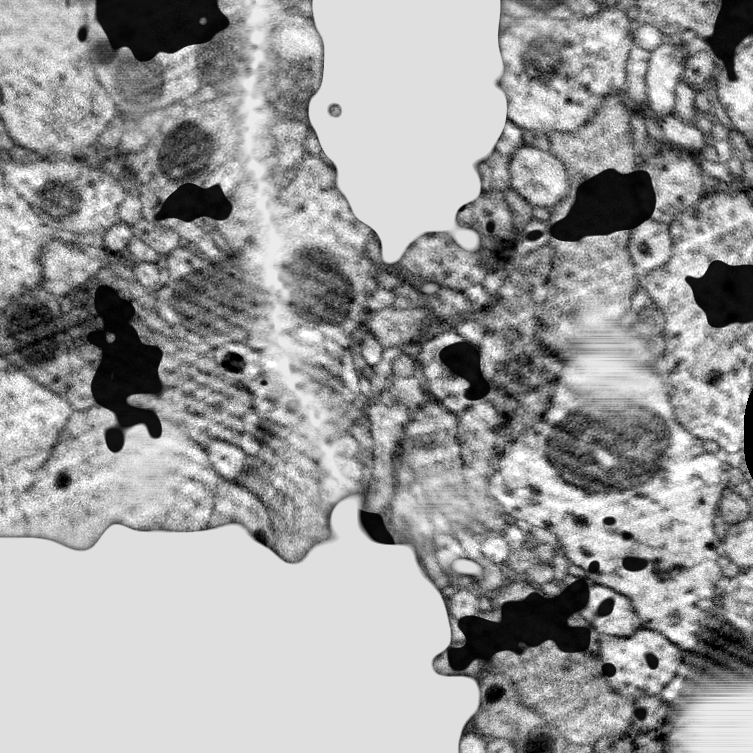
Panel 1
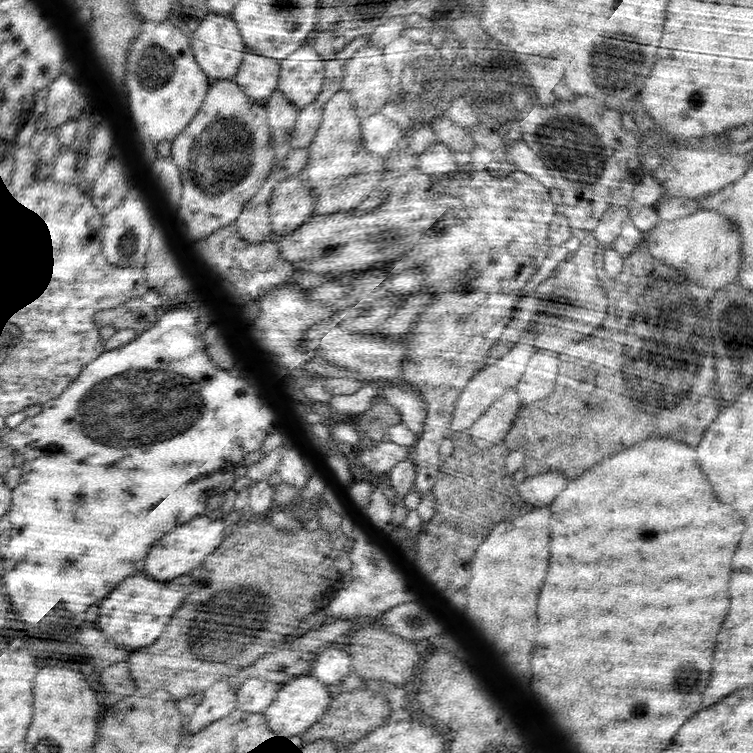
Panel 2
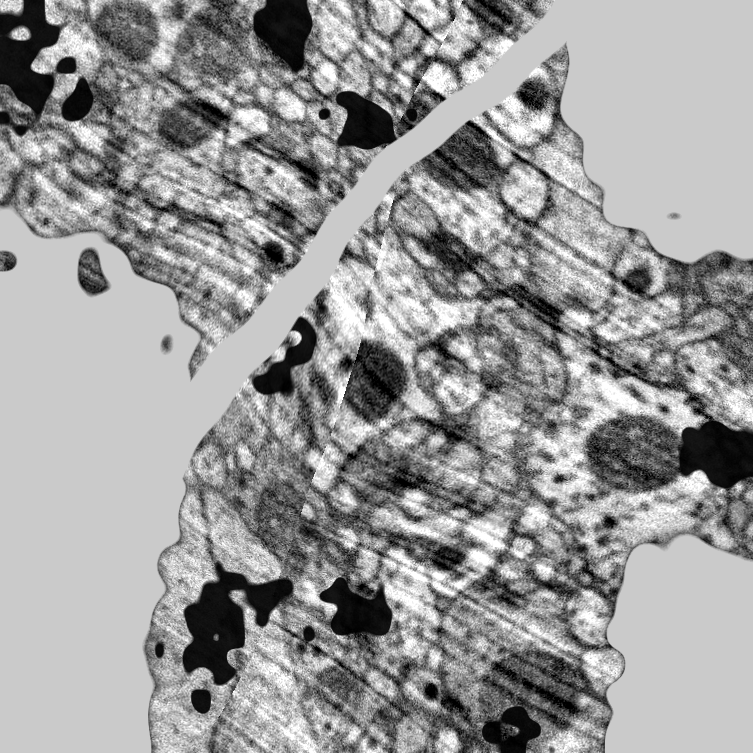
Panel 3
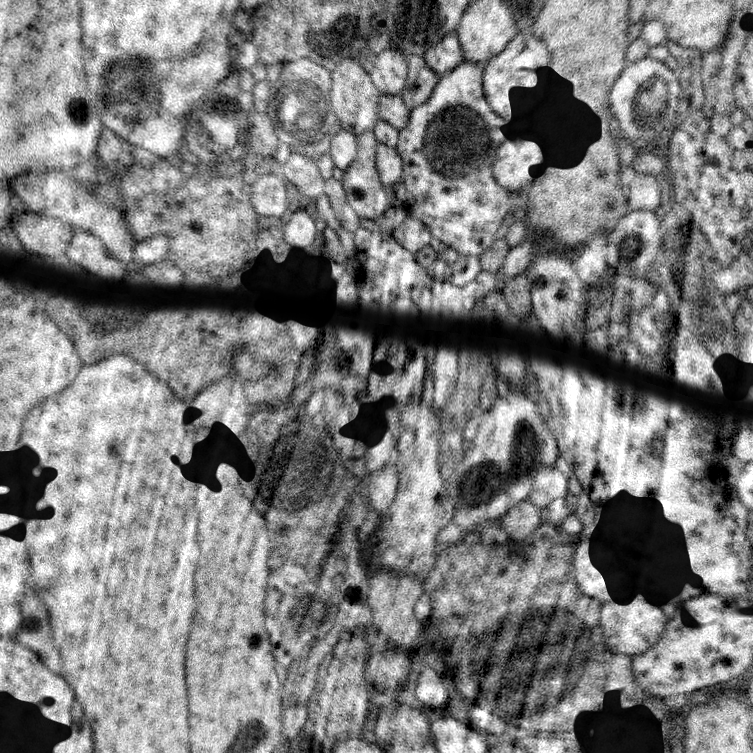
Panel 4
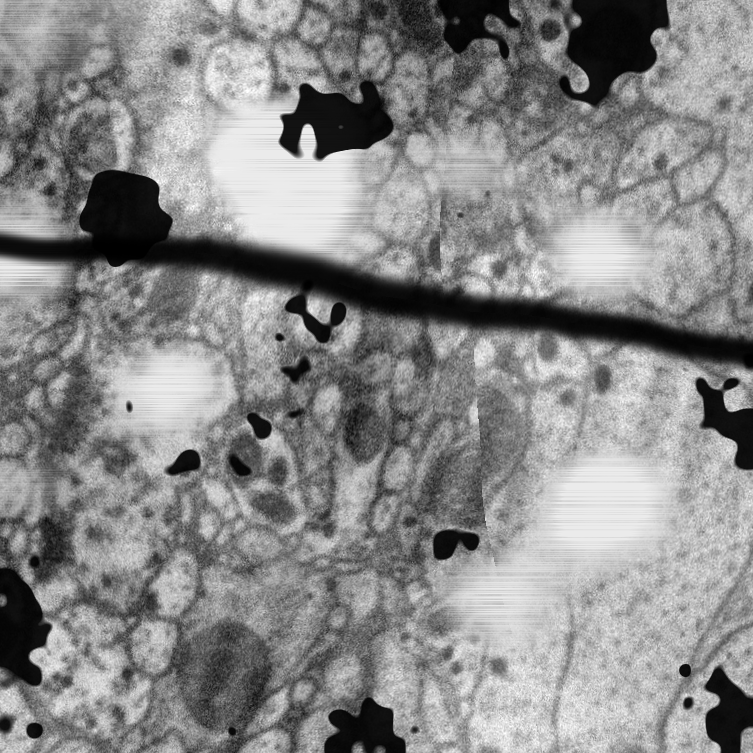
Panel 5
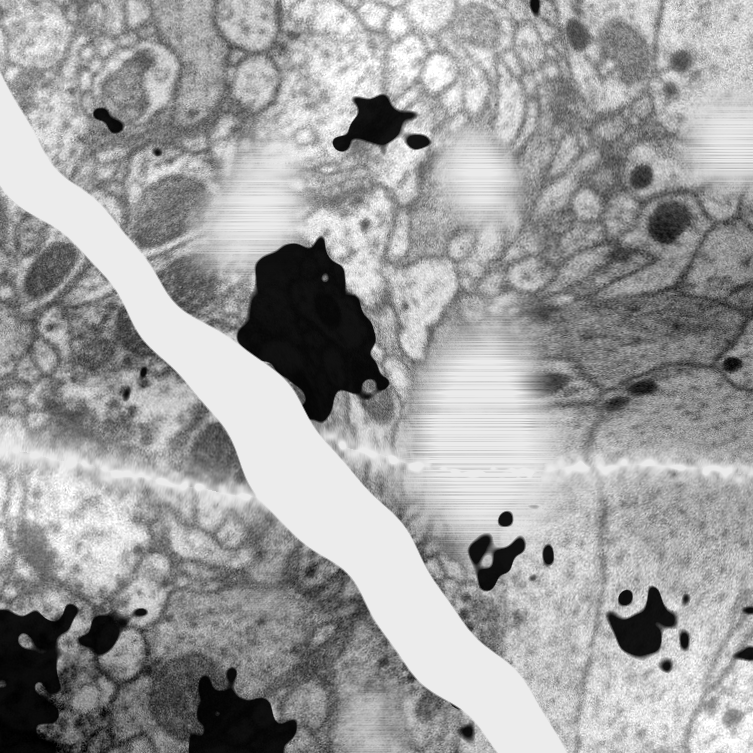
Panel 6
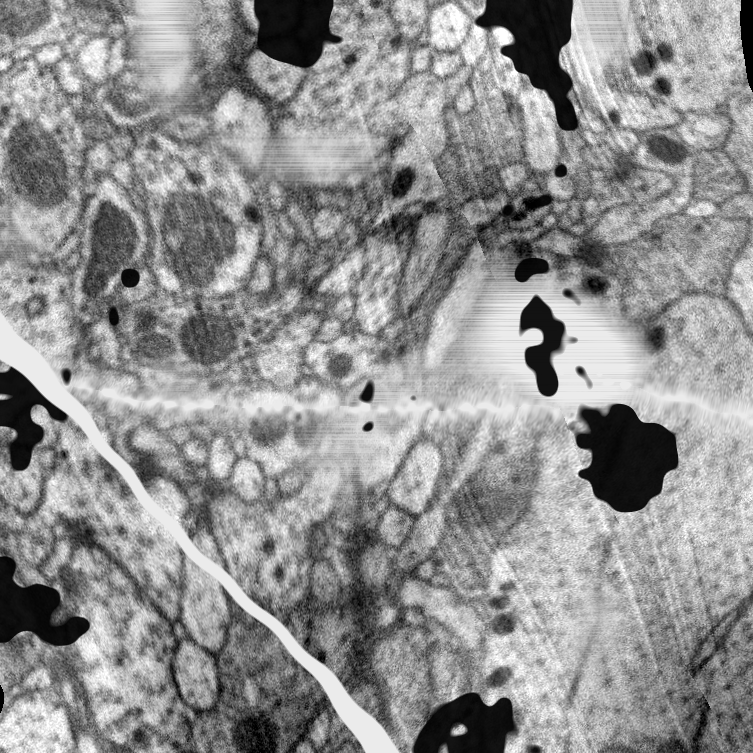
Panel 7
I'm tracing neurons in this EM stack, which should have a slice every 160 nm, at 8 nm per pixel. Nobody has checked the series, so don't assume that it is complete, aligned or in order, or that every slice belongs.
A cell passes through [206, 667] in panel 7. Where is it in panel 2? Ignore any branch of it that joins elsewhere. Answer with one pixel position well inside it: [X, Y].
[137, 614]

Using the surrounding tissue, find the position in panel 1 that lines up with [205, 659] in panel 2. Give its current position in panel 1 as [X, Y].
[561, 703]

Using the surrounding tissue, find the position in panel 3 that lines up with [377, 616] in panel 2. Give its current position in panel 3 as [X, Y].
[415, 701]

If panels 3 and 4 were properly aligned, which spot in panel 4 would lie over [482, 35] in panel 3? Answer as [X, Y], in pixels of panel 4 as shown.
[509, 43]

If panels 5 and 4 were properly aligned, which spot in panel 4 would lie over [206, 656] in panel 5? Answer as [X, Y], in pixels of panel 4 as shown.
[547, 636]

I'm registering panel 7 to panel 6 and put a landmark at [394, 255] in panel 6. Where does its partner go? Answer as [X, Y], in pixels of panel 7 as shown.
[438, 254]

